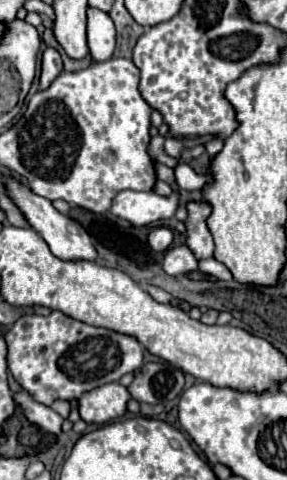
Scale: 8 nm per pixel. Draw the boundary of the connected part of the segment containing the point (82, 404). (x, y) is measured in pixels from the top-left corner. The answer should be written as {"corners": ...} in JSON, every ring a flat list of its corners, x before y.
{"corners":[[106,383,96,387,94,391,86,391,82,399,78,399,80,417,86,423,104,425,112,419,118,419,126,413,126,403,130,401,130,393,120,383]]}

